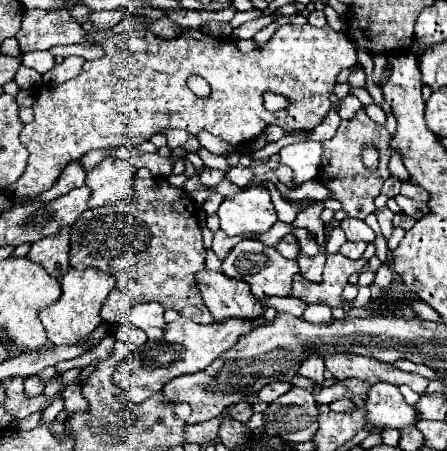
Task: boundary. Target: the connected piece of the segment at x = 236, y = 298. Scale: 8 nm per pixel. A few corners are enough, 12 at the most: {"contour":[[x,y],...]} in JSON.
{"contour":[[205,267],[197,287],[215,321],[259,319],[249,285]]}

